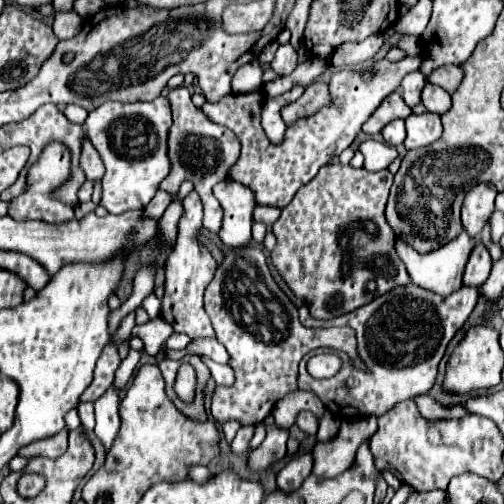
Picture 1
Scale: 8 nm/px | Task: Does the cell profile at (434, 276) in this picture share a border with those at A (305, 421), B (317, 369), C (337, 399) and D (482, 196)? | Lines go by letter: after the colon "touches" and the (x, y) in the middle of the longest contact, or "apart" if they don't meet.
A: apart
B: apart
C: touches (434, 291)
D: touches (469, 236)

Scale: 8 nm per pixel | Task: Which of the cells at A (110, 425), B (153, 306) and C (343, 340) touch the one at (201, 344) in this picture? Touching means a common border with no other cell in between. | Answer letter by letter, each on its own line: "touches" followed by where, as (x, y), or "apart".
A: apart
B: apart
C: touches (224, 348)

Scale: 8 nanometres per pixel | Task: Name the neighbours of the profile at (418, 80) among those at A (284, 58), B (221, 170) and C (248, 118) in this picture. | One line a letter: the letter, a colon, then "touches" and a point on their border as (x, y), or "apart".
A: apart
B: apart
C: touches (405, 75)

